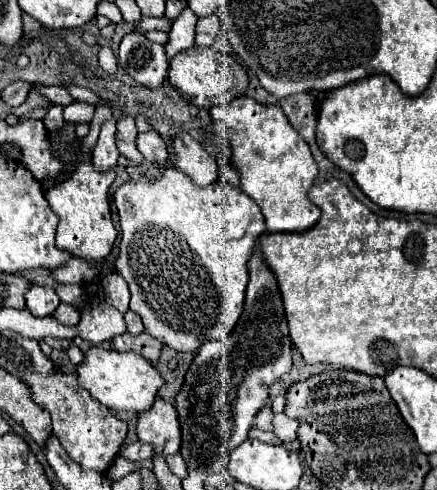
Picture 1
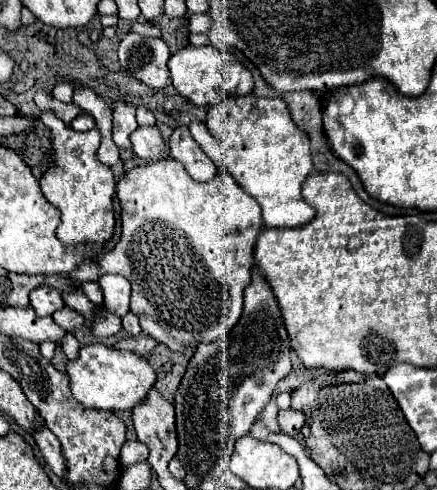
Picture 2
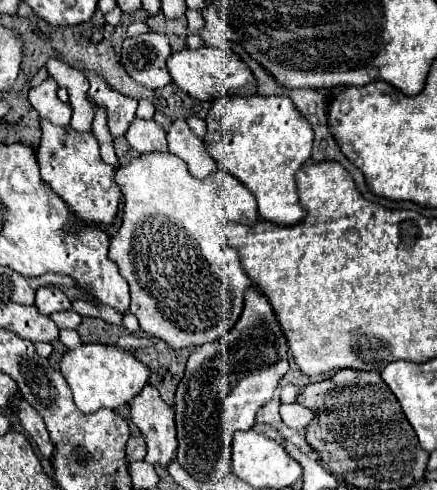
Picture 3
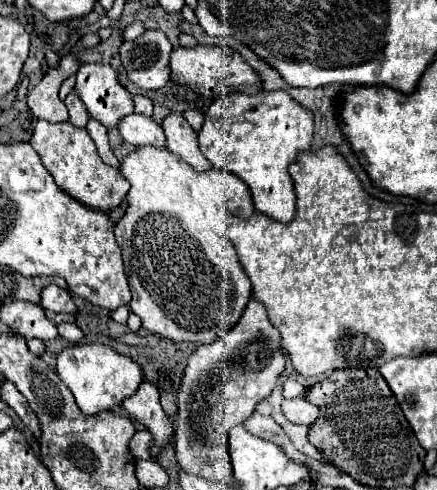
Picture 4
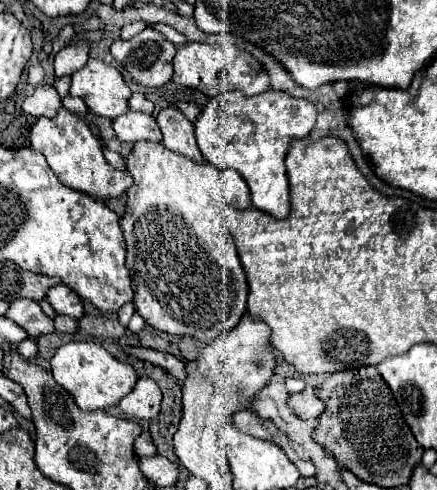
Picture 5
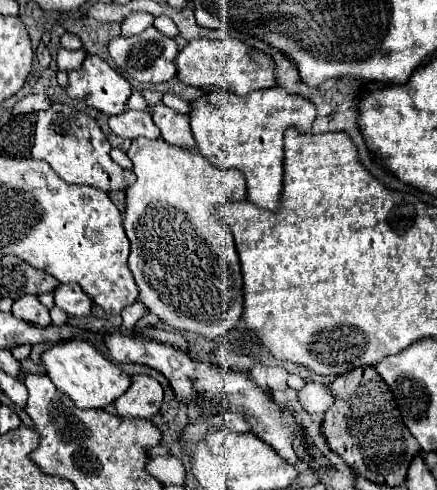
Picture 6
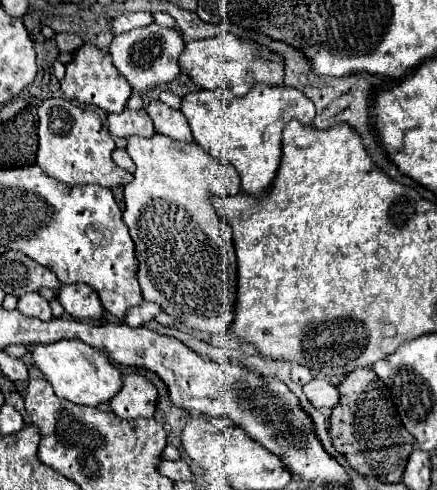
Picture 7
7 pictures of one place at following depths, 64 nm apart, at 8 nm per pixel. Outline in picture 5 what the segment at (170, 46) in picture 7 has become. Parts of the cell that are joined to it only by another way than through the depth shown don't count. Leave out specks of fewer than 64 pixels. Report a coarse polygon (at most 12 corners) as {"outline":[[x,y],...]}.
{"outline":[[150,26],[112,54],[142,86],[172,78],[176,46]]}

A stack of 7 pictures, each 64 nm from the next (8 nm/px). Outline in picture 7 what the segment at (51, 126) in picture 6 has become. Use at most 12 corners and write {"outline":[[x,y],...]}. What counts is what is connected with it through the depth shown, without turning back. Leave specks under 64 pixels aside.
{"outline":[[40,104],[36,162],[68,186],[114,188],[132,174],[92,110]]}

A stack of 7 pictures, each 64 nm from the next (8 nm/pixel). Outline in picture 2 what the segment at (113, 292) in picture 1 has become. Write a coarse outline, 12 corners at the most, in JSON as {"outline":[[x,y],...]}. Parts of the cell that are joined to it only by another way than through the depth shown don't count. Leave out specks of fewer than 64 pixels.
{"outline":[[118,274],[100,276],[104,306],[128,314],[128,280]]}

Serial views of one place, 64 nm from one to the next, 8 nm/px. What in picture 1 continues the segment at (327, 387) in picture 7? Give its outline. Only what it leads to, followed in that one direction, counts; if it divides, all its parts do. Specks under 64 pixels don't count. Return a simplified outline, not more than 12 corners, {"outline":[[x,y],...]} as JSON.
{"outline":[[284,414],[272,420],[274,436],[292,446],[296,442],[298,420]]}

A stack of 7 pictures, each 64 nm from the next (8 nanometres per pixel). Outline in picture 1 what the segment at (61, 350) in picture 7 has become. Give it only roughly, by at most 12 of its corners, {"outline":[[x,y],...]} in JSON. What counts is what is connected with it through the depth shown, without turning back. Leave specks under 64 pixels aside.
{"outline":[[90,348],[78,384],[110,410],[144,412],[164,386],[136,352]]}

